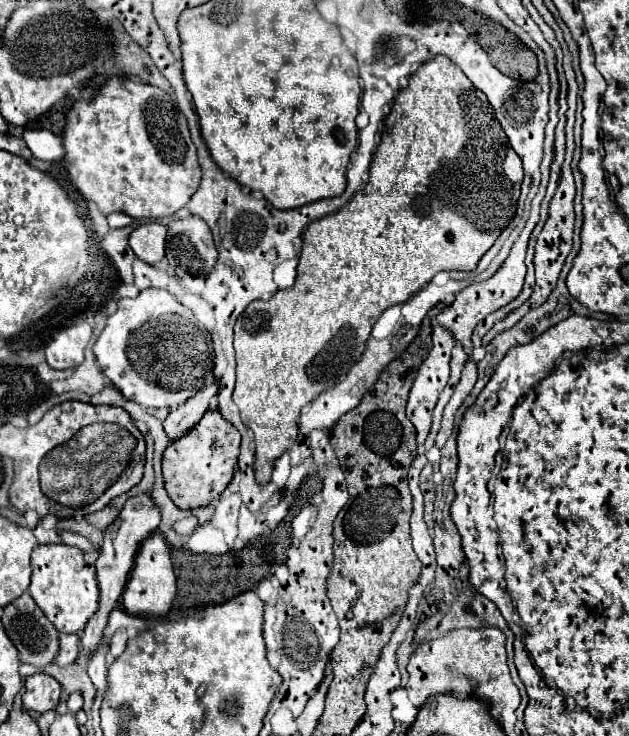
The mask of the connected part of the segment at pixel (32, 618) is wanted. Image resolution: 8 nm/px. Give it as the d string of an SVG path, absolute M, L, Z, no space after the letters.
M27 592L19 600L5 606L1 622L3 622L5 630L7 630L7 636L11 638L11 642L19 650L21 662L33 664L37 668L45 668L47 664L53 662L55 654L59 652L59 634L57 634L55 626L43 616L41 608L31 600L31 596Z

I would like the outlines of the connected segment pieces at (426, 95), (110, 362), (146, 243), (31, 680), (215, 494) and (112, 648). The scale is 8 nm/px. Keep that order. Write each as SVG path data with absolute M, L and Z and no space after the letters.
M429 64L421 66L411 78L407 88L403 88L395 104L391 108L391 114L385 118L385 128L383 128L383 140L377 146L377 152L373 154L373 164L371 164L371 178L363 186L363 190L339 212L325 216L317 222L311 222L309 228L303 234L303 250L299 256L299 268L297 268L297 278L295 284L287 290L279 290L271 300L255 300L251 302L245 312L239 316L235 324L235 352L237 352L237 388L233 394L233 400L241 412L243 424L247 424L255 436L255 448L257 448L257 458L255 458L255 480L259 484L271 482L271 472L275 466L275 460L293 444L297 438L297 418L299 412L305 404L309 404L317 394L321 394L327 388L327 376L331 376L331 370L337 370L339 366L345 364L345 370L353 366L357 356L363 354L365 342L371 336L371 328L377 322L377 318L391 306L407 302L413 294L417 294L425 284L429 284L431 279L440 271L463 271L471 272L477 268L477 262L483 258L483 254L495 244L503 228L511 222L517 210L517 200L519 200L519 190L523 182L523 168L521 168L521 158L517 152L509 146L509 140L497 122L491 104L485 100L485 94L477 90L473 84L455 84L455 74L453 70L441 70L431 68Z
M143 290L137 298L121 298L93 352L113 386L127 400L147 408L175 408L213 376L209 332L189 308L163 290Z
M145 222L133 230L129 246L139 260L147 264L157 264L165 256L165 236L167 226L157 222Z
M37 672L25 678L23 706L27 710L35 710L37 714L55 710L59 704L59 696L61 696L61 684L53 676Z
M207 410L205 416L187 432L187 436L169 442L163 452L163 480L173 504L181 510L195 510L219 498L233 478L239 444L239 430L227 422L219 410Z
M119 630L115 632L111 639L112 644L109 646L109 651L114 656L119 656L127 648L127 632L125 630Z

